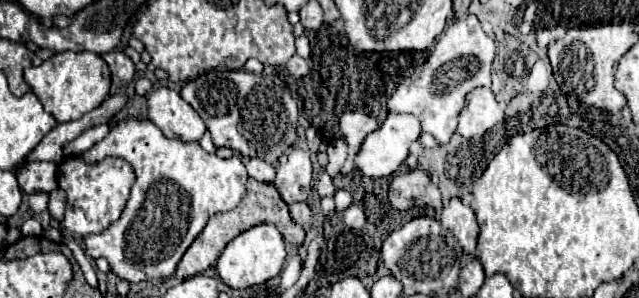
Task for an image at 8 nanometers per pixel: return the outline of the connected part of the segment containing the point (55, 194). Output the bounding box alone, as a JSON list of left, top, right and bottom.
[48,188,66,222]

